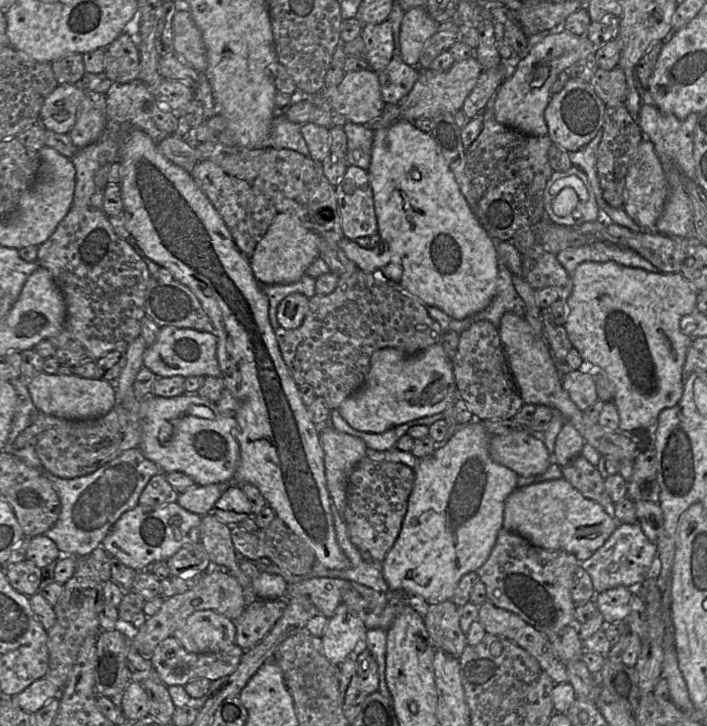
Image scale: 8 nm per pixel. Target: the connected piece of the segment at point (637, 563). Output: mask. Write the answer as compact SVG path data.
M618 523L616 529L588 559L579 565L590 575L594 591L601 593L617 586L633 590L644 581L652 560L657 555L657 546L643 533L636 523Z

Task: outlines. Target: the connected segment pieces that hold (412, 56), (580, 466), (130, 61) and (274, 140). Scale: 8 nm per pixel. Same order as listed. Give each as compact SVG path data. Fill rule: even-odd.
M415 7L405 11L399 36L400 57L403 62L418 68L424 45L436 33L439 25L424 7Z
M581 454L561 467L561 472L574 488L585 498L600 504L610 515L613 515L613 502L605 489L605 479L598 469Z
M122 32L104 50L104 73L113 83L124 84L137 79L139 53L134 37Z
M285 115L273 118L268 137L268 147L290 149L304 156L309 156L309 150L301 134L300 126L288 120Z

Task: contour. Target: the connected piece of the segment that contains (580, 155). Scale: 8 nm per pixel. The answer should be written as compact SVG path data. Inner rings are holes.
M602 128L596 136L583 148L569 152L572 165L581 169L586 175L593 189L597 205L599 207L599 216L597 220L610 225L612 220L610 216L603 210L603 194L600 181L596 169L596 152L602 138Z

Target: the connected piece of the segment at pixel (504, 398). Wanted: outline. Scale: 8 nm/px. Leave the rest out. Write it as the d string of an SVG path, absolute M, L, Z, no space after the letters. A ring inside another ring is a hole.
M487 320L473 323L459 334L459 343L452 359L458 390L475 419L513 419L524 402L510 371L500 339L499 328Z

